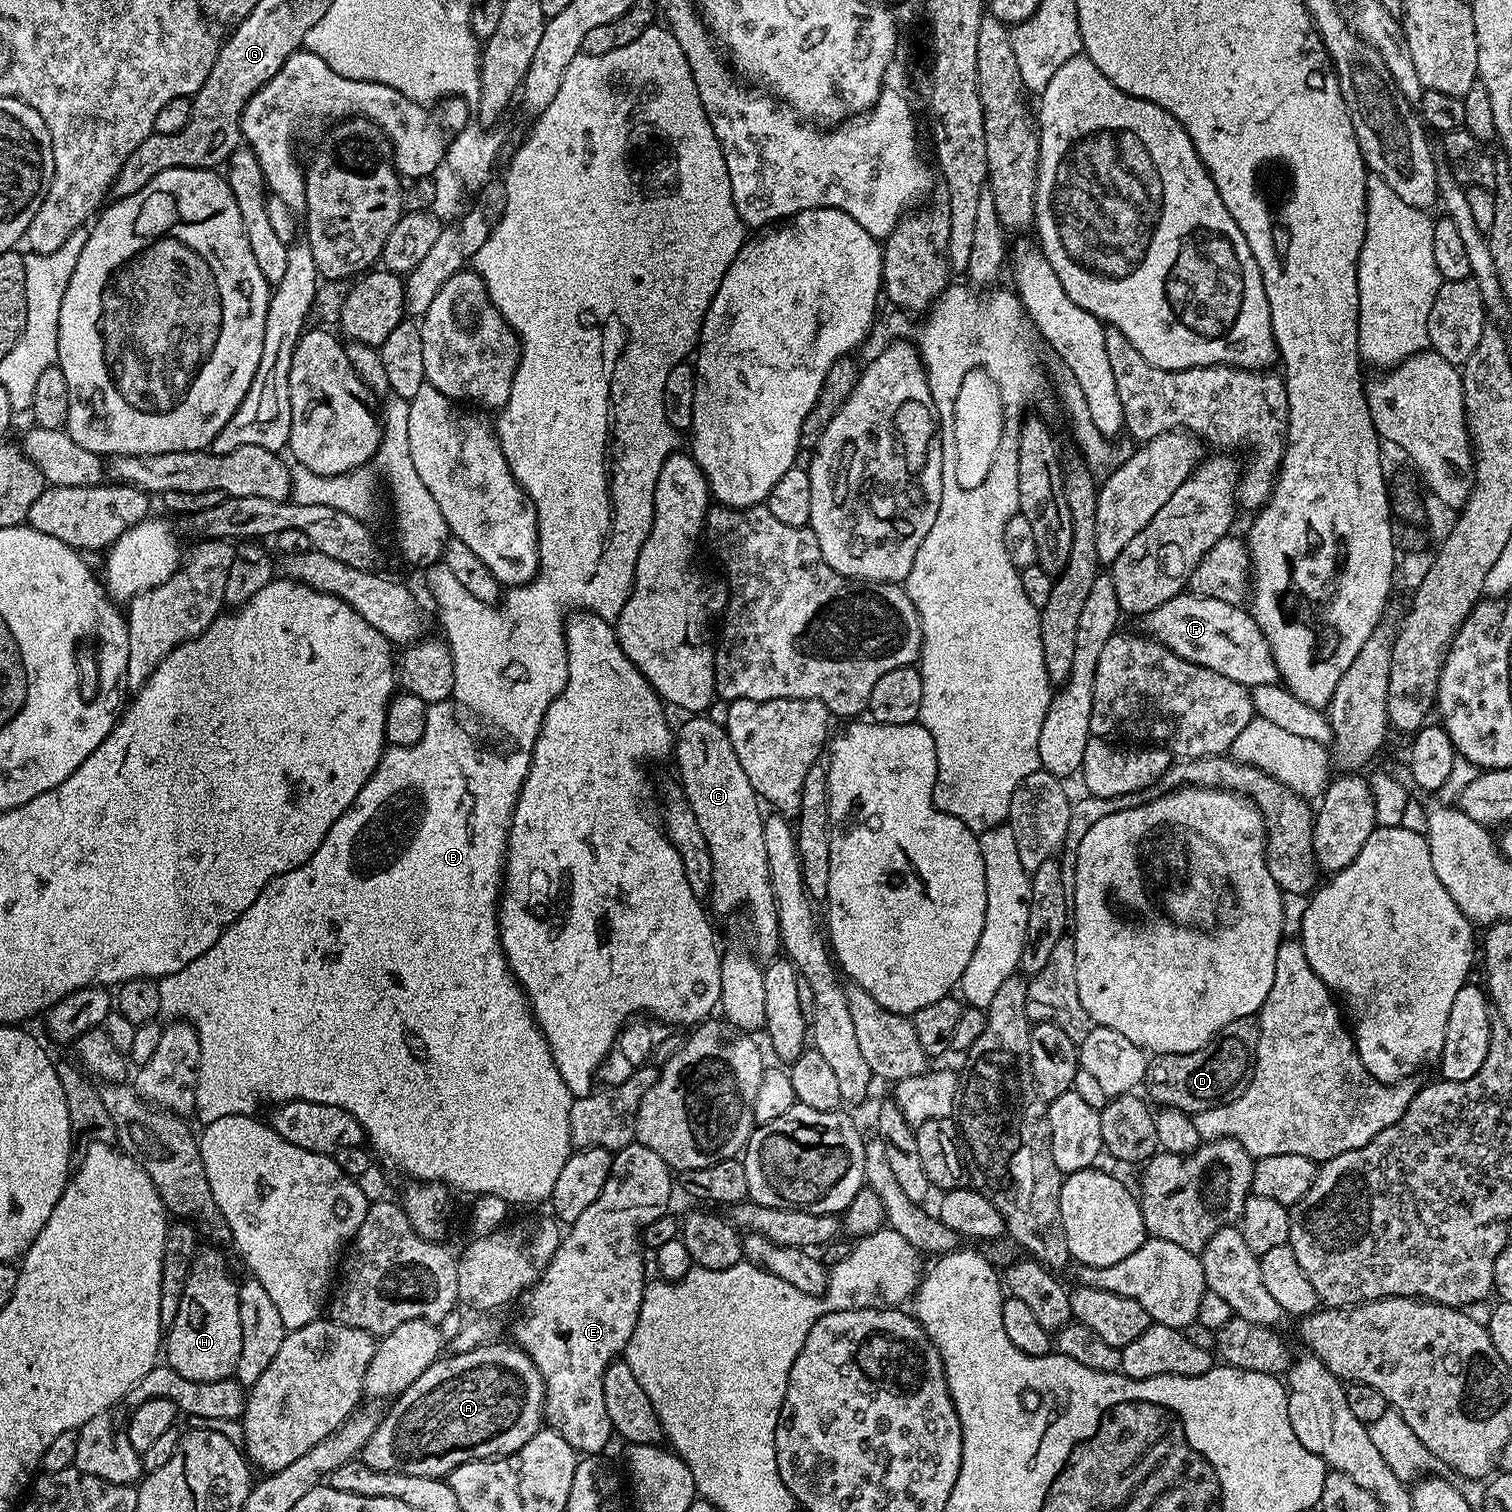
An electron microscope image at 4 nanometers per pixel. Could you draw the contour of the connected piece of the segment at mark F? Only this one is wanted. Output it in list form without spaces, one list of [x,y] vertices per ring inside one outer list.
[[[1181,594],[1170,598],[1170,602],[1162,602],[1153,612],[1142,618],[1143,631],[1151,639],[1166,646],[1178,658],[1186,658],[1186,662],[1194,662],[1206,670],[1214,670],[1214,674],[1223,674],[1226,678],[1234,678],[1234,682],[1251,690],[1263,684],[1274,684],[1280,680],[1280,672],[1276,669],[1274,658],[1270,654],[1270,646],[1258,626],[1254,622],[1251,611],[1241,605],[1230,602],[1218,602],[1218,598],[1202,598],[1191,594]]]

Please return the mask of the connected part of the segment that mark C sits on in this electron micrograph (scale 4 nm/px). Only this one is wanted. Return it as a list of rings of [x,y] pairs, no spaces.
[[[692,714],[680,729],[675,729],[678,784],[690,810],[694,810],[694,818],[698,818],[702,838],[706,838],[710,850],[710,862],[714,866],[711,911],[728,916],[739,908],[748,908],[755,955],[768,962],[781,951],[781,947],[778,906],[774,900],[766,841],[762,835],[765,813],[760,812],[761,801],[754,786],[750,786],[750,778],[746,778],[746,770],[742,770],[742,762],[738,762],[738,754],[734,754],[734,746],[730,746],[727,727],[708,718],[704,714]]]

